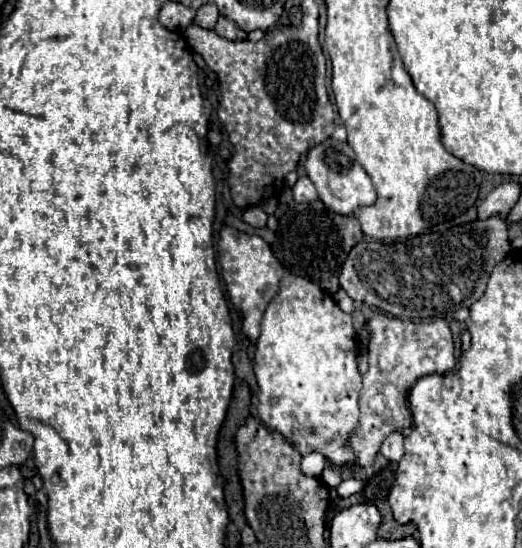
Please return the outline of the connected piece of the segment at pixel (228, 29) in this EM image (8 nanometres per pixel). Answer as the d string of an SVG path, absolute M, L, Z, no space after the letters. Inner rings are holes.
M219 17L215 26L215 32L226 39L231 39L231 41L243 41L247 37L245 31L237 29L237 25L233 21L227 21L225 17ZM239 31L239 33L237 33Z

